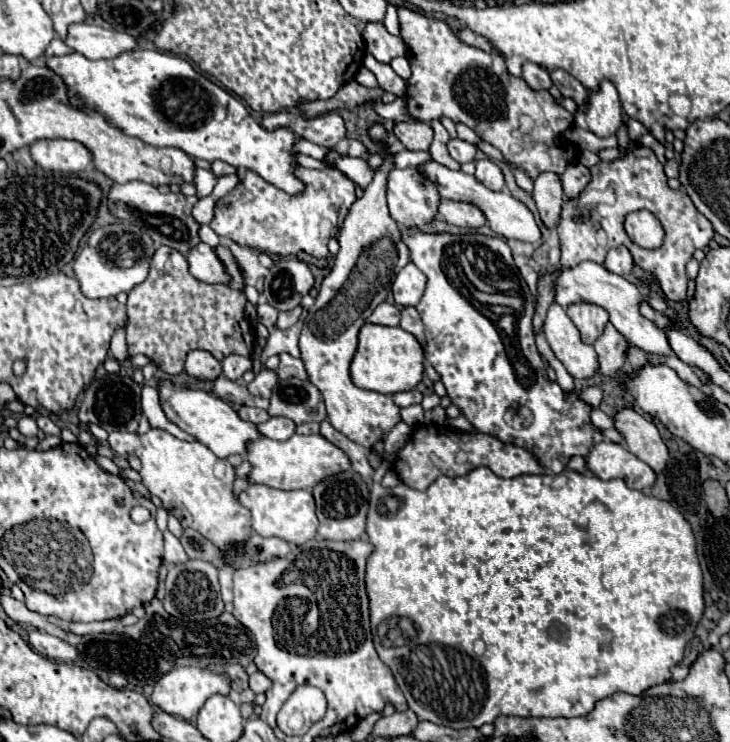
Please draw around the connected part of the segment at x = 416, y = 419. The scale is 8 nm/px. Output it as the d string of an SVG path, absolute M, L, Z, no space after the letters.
M419 404L407 406L407 408L401 410L401 416L403 416L403 420L405 420L411 428L413 428L413 426L419 426L419 424L423 422L423 408L421 408Z

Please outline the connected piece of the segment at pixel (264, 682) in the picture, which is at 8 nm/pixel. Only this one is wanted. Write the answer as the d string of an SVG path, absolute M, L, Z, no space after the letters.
M260 671L249 676L249 687L255 694L265 693L271 686L271 680Z

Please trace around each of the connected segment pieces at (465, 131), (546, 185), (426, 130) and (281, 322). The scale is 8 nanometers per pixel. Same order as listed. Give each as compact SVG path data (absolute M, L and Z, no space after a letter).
M455 124L455 128L457 128L457 136L461 138L461 140L465 140L465 142L469 142L469 144L475 144L475 142L481 142L481 138L469 128L469 126L463 126L463 124Z
M551 172L539 174L533 188L533 200L537 204L541 222L547 228L555 228L559 224L561 204L563 204L563 188L559 176Z
M401 122L395 124L393 134L401 140L407 150L429 150L433 130L425 122Z
M301 306L293 308L293 310L287 310L287 312L279 312L279 318L277 318L277 328L279 330L285 330L289 326L293 326L297 320L299 320L299 314L301 314Z

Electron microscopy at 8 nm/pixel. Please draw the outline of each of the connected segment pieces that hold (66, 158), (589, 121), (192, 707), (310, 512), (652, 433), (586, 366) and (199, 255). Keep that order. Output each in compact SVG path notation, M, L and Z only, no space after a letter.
M39 140L31 146L31 158L49 172L79 174L91 164L89 150L75 140Z
M601 82L599 90L591 94L589 102L579 106L575 114L575 126L593 132L599 138L613 136L621 126L623 108L619 102L619 94L611 82Z
M175 666L155 682L151 702L159 710L163 710L171 716L181 716L187 722L195 722L197 712L201 710L203 702L209 696L213 696L213 694L229 696L229 692L231 692L231 678L225 672L211 672L209 668L203 668L203 666L181 666L181 668Z
M251 484L241 496L239 504L251 512L251 528L261 536L277 536L289 544L303 544L317 536L319 520L315 516L315 500L309 490L275 490L263 484Z
M623 408L613 416L615 430L625 438L625 446L639 460L661 472L669 462L669 452L657 426L633 408Z
M557 302L549 306L543 332L555 356L573 378L591 378L597 372L597 354L593 346L583 344L579 330Z
M203 242L199 246L195 246L195 250L191 250L191 254L187 254L187 262L189 262L191 276L199 278L201 282L229 284L229 280L231 280L231 276L225 272L225 266L221 264L221 260L213 252L213 248Z

